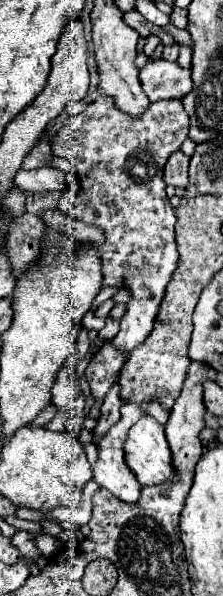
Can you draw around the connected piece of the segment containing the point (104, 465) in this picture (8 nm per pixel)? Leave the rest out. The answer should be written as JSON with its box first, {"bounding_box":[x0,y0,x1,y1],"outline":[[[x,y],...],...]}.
{"bounding_box":[94,401,168,503],"outline":[[[152,401],[152,403],[148,403],[148,405],[124,405],[122,407],[122,417],[120,417],[120,421],[102,437],[102,441],[98,443],[98,451],[100,451],[100,459],[98,459],[98,463],[94,465],[94,481],[100,485],[100,487],[104,487],[104,489],[108,489],[108,491],[112,491],[118,499],[122,499],[122,501],[126,501],[126,503],[134,503],[134,501],[138,501],[138,497],[142,495],[142,485],[138,485],[138,479],[134,477],[134,473],[128,469],[128,465],[126,465],[126,461],[124,461],[124,441],[126,441],[126,435],[128,435],[128,431],[130,431],[130,427],[140,419],[140,415],[142,415],[142,411],[146,411],[148,415],[152,415],[158,423],[166,423],[168,421],[168,411],[164,411],[156,401]]]}

